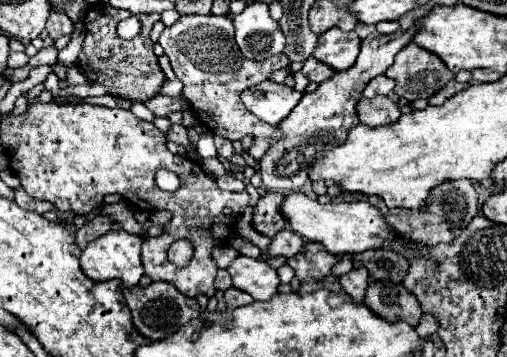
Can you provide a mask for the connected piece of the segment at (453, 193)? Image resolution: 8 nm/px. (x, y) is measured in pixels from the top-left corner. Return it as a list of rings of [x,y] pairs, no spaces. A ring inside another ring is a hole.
[[[448,180],[438,184],[430,198],[428,204],[420,210],[408,210],[408,208],[386,208],[384,206],[384,214],[388,216],[392,228],[400,234],[404,234],[406,238],[412,240],[420,240],[426,246],[436,246],[440,242],[450,242],[454,240],[454,236],[458,236],[468,224],[470,220],[478,214],[478,192],[474,188],[472,180]]]

